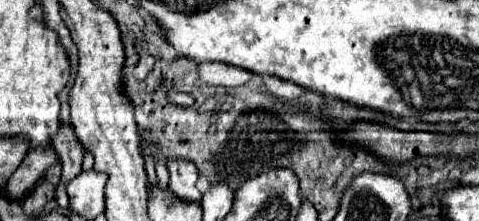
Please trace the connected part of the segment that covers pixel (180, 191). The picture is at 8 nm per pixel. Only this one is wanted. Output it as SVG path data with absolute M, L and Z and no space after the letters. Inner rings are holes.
M168 161L168 171L170 171L170 191L188 203L200 203L202 193L196 189L196 179L198 171L190 161Z

